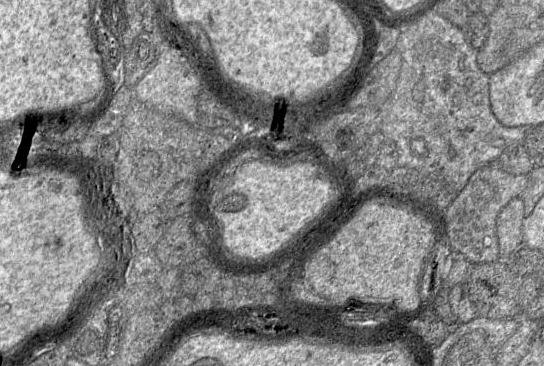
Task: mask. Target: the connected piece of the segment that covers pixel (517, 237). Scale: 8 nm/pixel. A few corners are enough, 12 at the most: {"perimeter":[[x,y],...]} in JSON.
{"perimeter":[[515,197],[498,214],[499,259],[523,244],[524,203]]}

